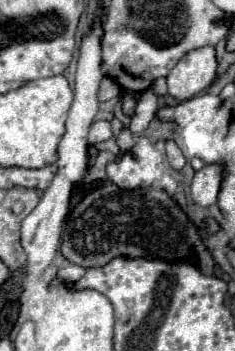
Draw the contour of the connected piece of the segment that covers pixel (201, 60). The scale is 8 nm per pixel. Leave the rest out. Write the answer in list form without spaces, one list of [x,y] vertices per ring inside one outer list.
[[[207,45],[187,53],[167,75],[169,95],[177,101],[191,99],[203,93],[217,75],[215,47]]]

